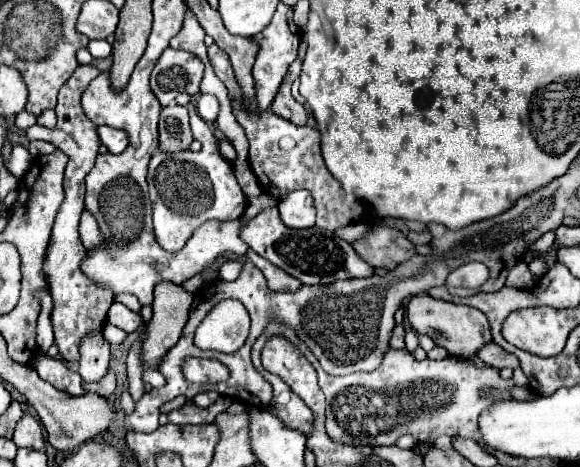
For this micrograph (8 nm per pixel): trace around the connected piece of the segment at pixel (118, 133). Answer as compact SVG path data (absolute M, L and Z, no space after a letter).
M97 127L97 133L101 137L101 143L109 149L109 153L123 153L129 145L129 135L123 129L113 129L113 127Z

